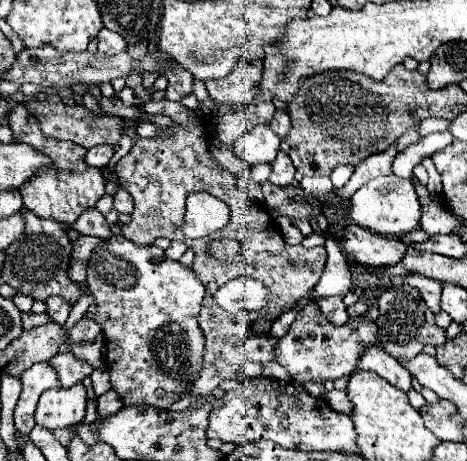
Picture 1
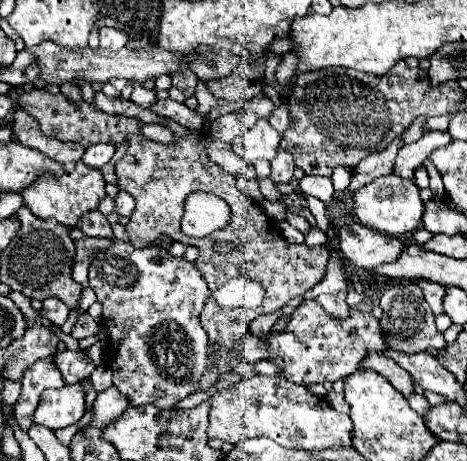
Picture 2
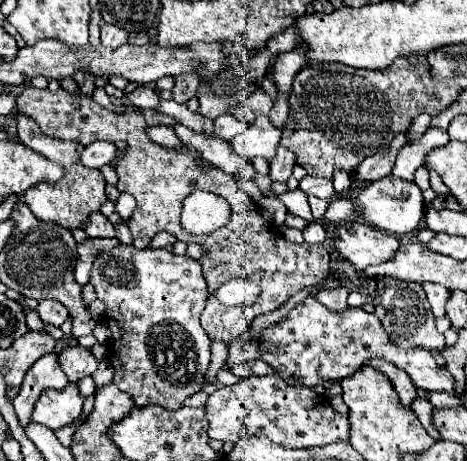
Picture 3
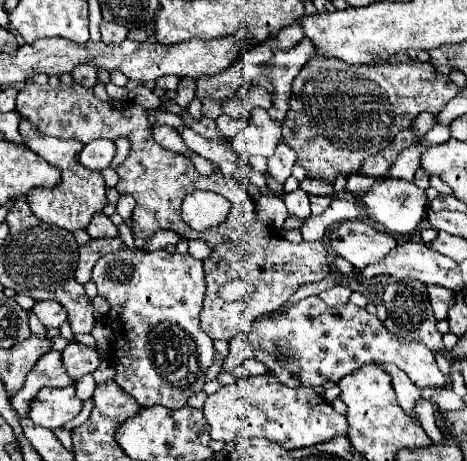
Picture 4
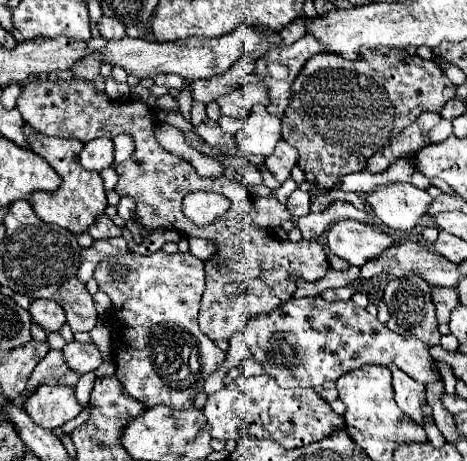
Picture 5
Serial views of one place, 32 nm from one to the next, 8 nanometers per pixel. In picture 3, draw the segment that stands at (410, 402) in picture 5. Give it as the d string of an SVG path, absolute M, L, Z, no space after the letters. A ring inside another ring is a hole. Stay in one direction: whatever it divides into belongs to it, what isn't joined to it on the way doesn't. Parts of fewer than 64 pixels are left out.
M372 358L372 360L366 360L364 366L372 366L372 368L380 370L384 376L388 376L404 406L410 406L410 402L416 398L416 386L412 384L410 376L404 370L396 368L392 362L386 362L382 358Z

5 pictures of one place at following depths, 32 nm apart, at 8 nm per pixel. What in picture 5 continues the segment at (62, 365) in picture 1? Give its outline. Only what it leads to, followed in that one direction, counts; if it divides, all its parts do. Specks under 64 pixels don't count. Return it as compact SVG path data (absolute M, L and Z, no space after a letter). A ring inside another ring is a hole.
M70 342L64 346L64 358L72 372L78 376L86 372L94 372L102 364L102 354L96 348L96 344L82 344L82 342Z

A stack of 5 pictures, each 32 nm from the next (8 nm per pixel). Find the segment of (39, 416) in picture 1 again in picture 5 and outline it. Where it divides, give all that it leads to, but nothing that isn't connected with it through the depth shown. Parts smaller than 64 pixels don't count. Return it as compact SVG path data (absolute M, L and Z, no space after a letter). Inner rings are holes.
M44 386L44 388L36 390L36 396L30 396L30 400L26 404L26 412L38 426L54 430L54 428L62 426L64 422L76 418L82 412L82 406L74 396L72 386Z

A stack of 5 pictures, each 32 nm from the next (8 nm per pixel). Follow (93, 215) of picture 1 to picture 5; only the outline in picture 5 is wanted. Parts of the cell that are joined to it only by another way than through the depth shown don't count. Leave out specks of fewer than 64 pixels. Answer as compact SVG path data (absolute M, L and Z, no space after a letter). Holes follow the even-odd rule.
M100 214L100 216L96 216L96 220L94 220L94 224L88 228L88 232L90 232L90 236L94 238L94 240L100 240L100 238L114 238L114 236L122 236L122 232L120 232L120 228L106 216L106 214Z

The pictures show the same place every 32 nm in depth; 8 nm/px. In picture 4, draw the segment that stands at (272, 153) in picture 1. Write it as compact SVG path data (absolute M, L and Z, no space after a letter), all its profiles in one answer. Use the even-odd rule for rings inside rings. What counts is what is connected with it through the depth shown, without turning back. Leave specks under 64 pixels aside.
M254 108L252 120L232 140L232 146L234 146L236 154L242 156L242 158L248 158L252 154L270 158L274 154L280 138L282 138L280 124L276 124L264 110Z

